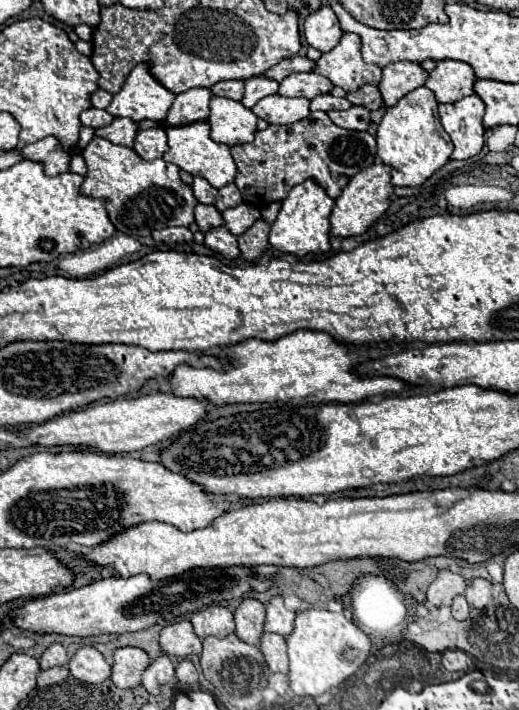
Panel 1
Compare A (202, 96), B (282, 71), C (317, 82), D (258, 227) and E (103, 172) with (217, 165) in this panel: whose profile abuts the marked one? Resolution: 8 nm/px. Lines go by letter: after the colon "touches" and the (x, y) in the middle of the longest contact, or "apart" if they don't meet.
A: touches (186, 123)
B: apart
C: apart
D: apart
E: touches (172, 163)

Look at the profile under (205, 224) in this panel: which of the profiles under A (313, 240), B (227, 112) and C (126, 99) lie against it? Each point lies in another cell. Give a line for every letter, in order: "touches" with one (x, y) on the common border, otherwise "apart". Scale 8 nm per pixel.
A: apart
B: apart
C: apart

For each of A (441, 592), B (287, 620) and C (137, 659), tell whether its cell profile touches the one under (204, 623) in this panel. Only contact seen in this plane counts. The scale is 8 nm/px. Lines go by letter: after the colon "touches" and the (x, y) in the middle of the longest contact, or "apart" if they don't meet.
A: apart
B: apart
C: apart

